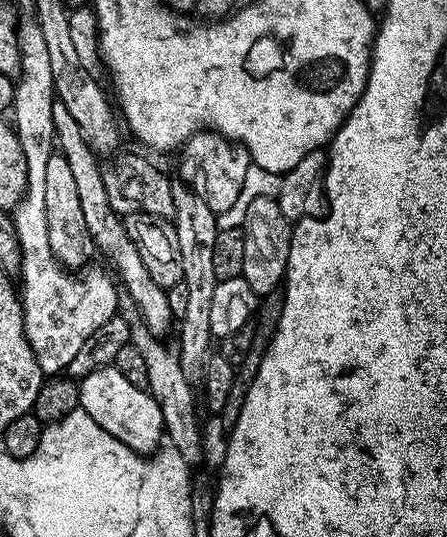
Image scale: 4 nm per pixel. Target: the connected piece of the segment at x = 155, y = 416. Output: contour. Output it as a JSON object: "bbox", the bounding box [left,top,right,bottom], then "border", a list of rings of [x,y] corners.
{"bbox":[78,366,165,454],"border":[[[114,366],[82,377],[78,385],[79,407],[84,408],[89,418],[93,418],[97,426],[101,426],[101,430],[113,434],[113,438],[125,442],[125,446],[140,454],[154,453],[160,447],[165,436],[163,415],[161,406],[157,406],[150,391],[133,386]]]}

